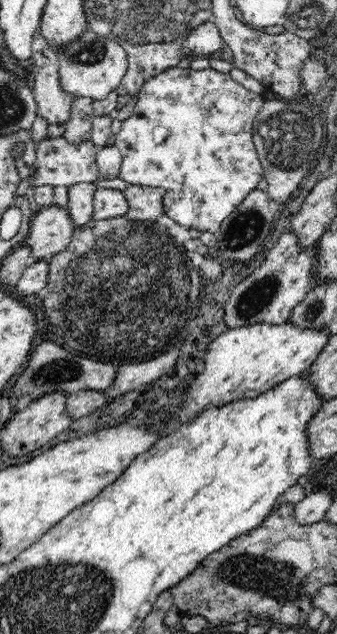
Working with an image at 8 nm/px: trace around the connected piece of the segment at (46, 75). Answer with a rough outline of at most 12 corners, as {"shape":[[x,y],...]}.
{"shape":[[31,56],[37,114],[49,124],[70,118],[74,94],[59,84],[55,62]]}

